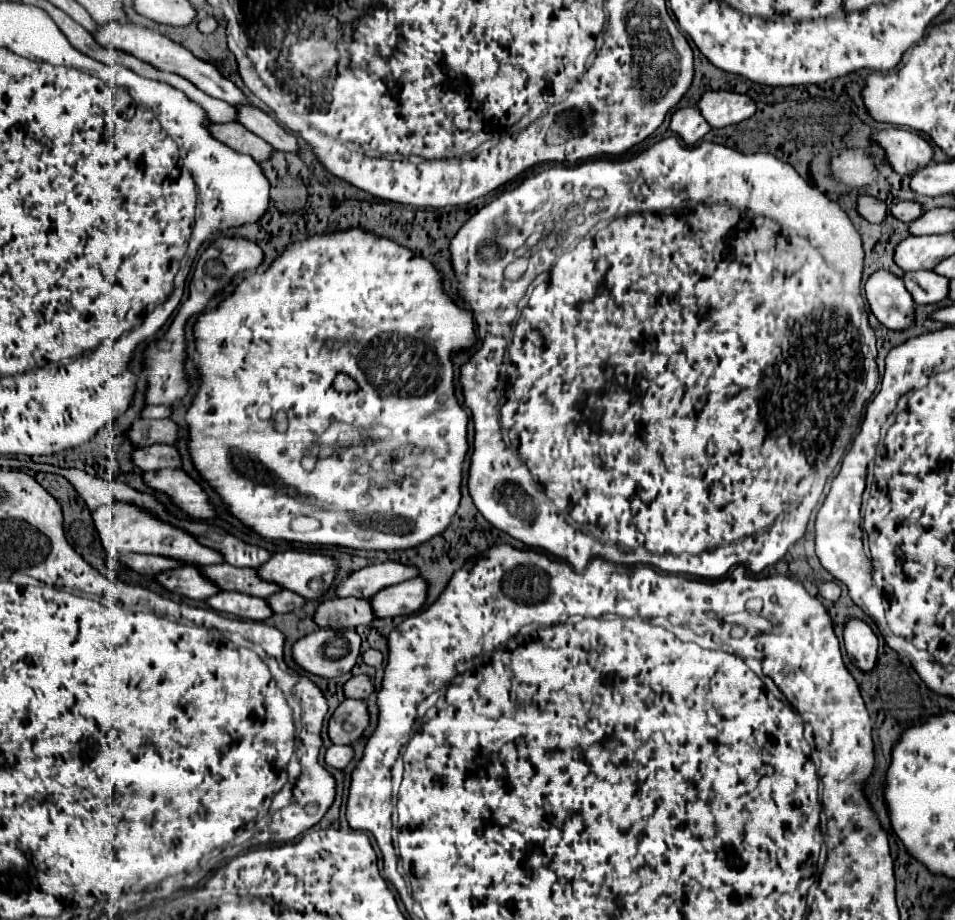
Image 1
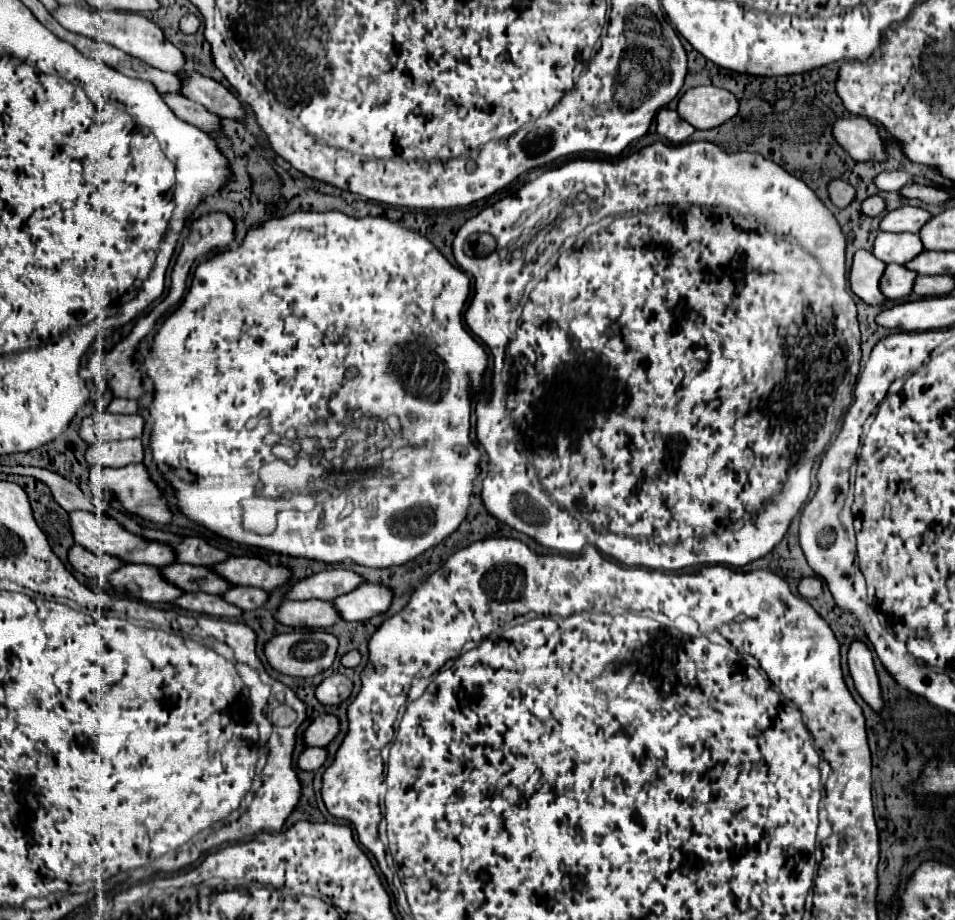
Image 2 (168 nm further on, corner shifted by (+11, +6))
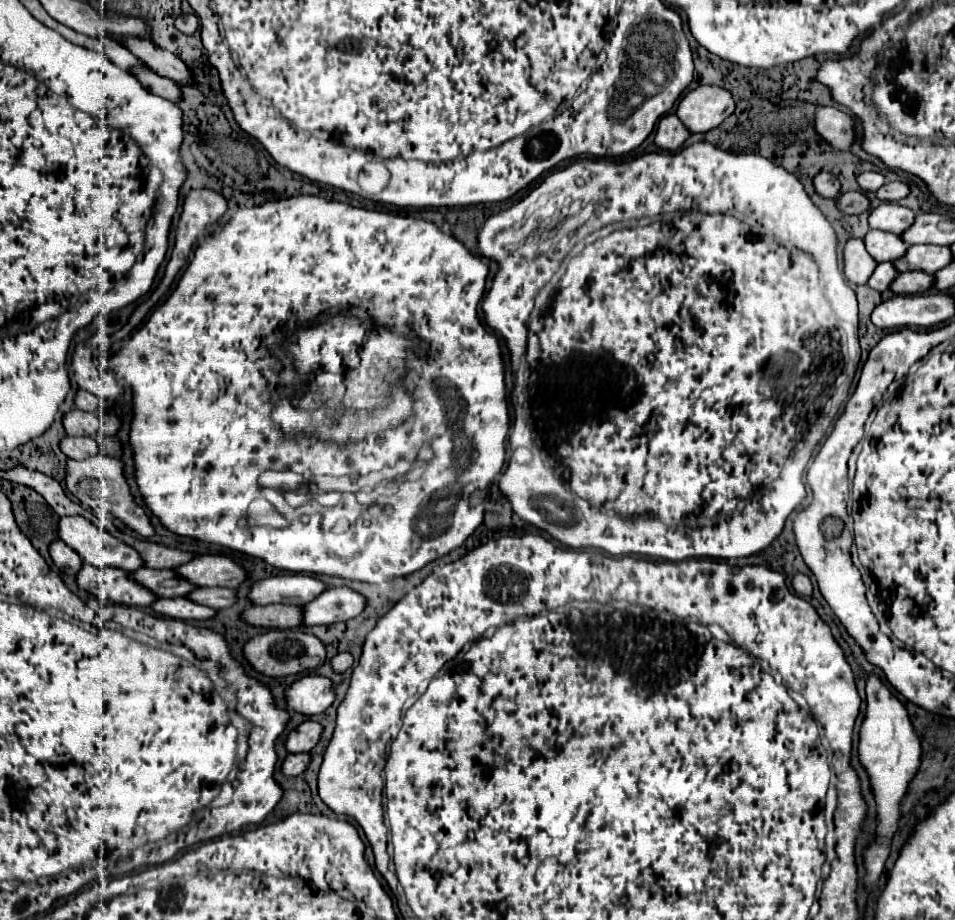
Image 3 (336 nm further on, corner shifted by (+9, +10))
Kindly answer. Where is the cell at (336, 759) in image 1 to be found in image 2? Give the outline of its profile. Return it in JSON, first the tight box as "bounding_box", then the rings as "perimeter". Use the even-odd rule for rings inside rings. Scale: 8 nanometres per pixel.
{"bounding_box":[298,748,326,770],"perimeter":[[[304,748],[304,752],[298,756],[298,768],[300,770],[316,770],[324,764],[326,750],[324,748]]]}

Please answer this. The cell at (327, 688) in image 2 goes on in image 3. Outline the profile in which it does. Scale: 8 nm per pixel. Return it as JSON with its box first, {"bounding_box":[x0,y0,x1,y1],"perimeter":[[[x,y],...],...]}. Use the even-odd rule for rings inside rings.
{"bounding_box":[286,674,336,716],"perimeter":[[[308,674],[296,680],[290,690],[286,690],[288,706],[306,716],[322,714],[328,706],[332,706],[336,694],[332,688],[332,680],[318,674]]]}

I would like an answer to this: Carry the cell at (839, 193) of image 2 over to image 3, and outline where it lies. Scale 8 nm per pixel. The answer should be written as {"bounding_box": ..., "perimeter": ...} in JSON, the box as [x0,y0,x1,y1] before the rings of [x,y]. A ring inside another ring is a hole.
{"bounding_box":[814,172,840,198],"perimeter":[[[820,172],[814,178],[814,188],[824,198],[838,198],[840,194],[840,180],[830,172]]]}

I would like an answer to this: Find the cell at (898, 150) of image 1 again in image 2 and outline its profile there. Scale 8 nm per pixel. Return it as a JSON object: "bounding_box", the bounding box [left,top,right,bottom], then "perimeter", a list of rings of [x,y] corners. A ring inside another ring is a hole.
{"bounding_box":[832,116,888,162],"perimeter":[[[852,116],[836,120],[832,126],[832,136],[856,162],[882,162],[888,158],[878,128],[866,118]]]}

